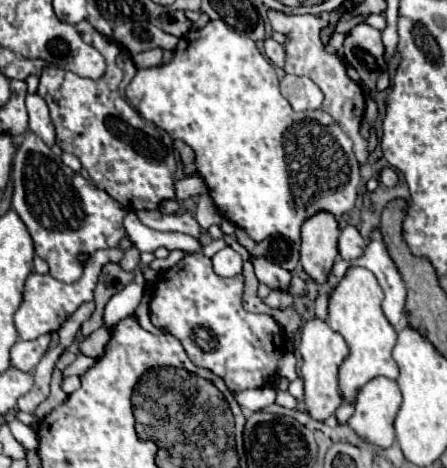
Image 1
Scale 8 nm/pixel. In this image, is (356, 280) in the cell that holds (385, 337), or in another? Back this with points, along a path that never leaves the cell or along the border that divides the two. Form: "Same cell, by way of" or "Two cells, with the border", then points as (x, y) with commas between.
Same cell, by way of (381, 337)

